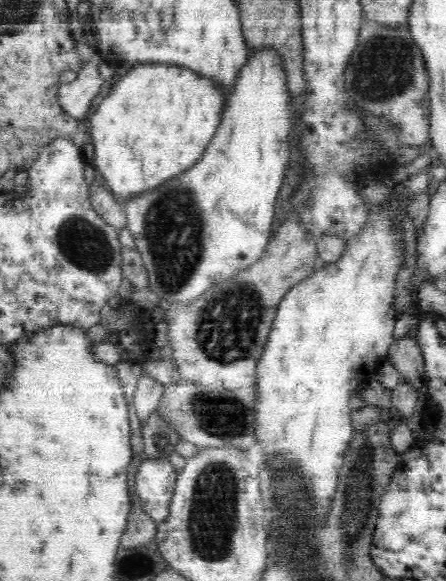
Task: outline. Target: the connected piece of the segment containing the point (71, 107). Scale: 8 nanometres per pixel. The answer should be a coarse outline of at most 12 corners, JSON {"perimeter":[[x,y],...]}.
{"perimeter":[[94,54],[74,81],[62,84],[58,102],[65,113],[86,119],[104,78]]}

